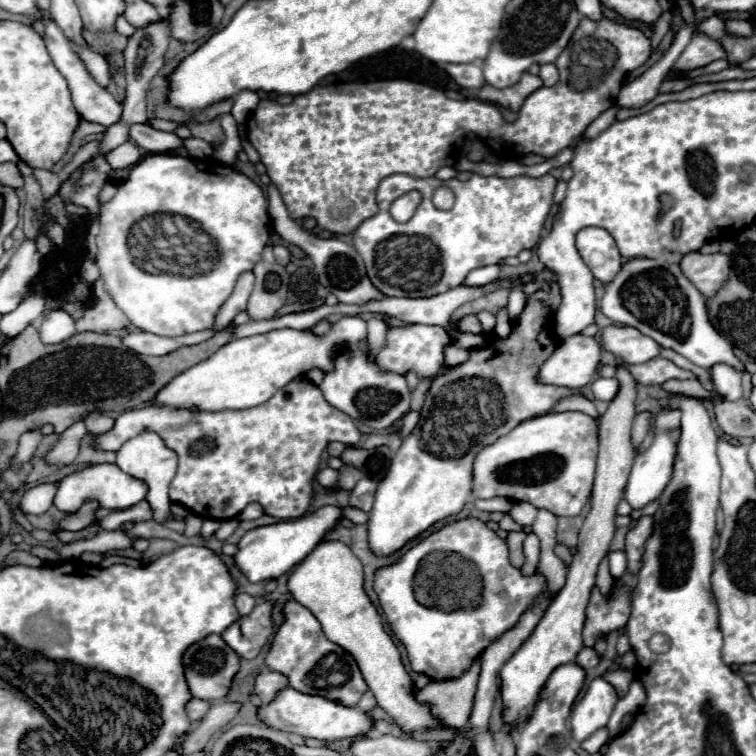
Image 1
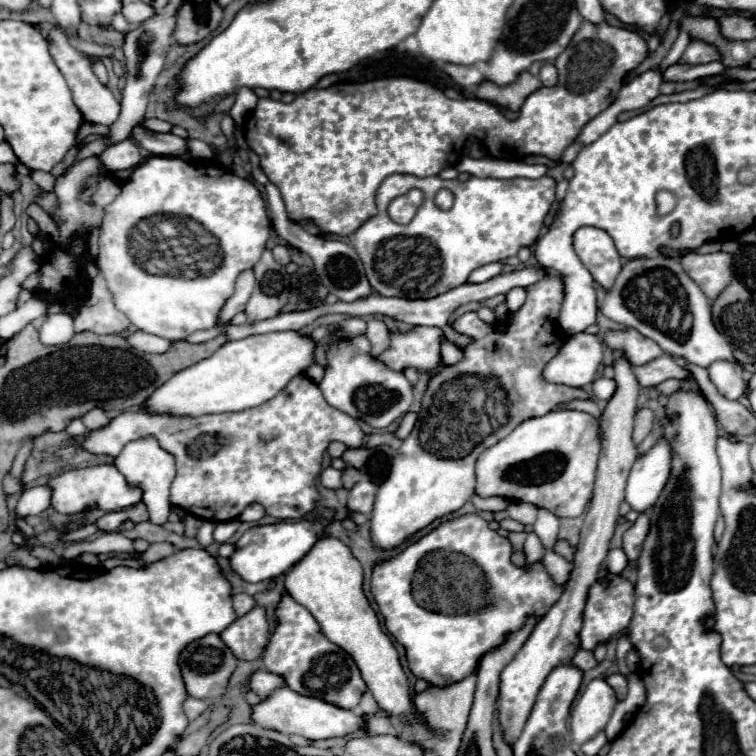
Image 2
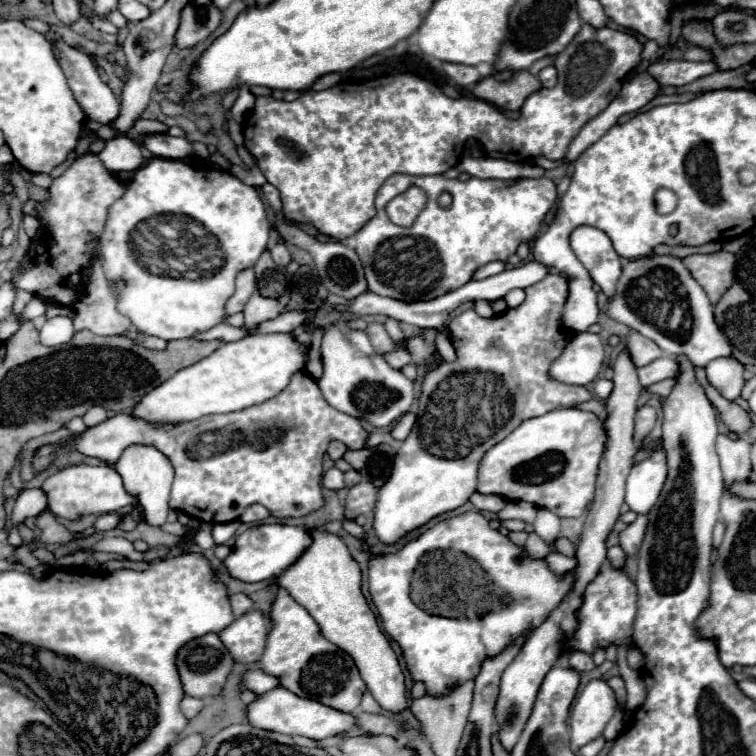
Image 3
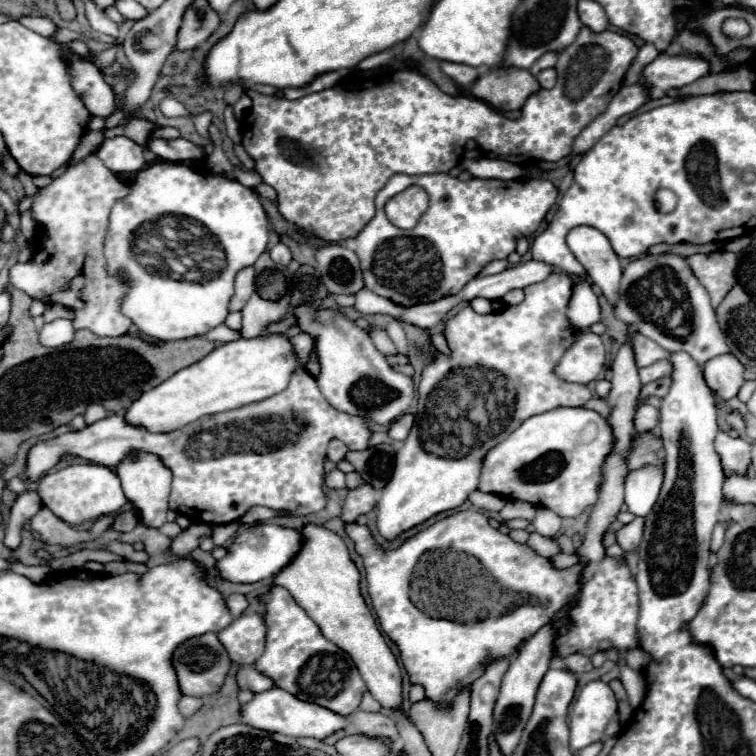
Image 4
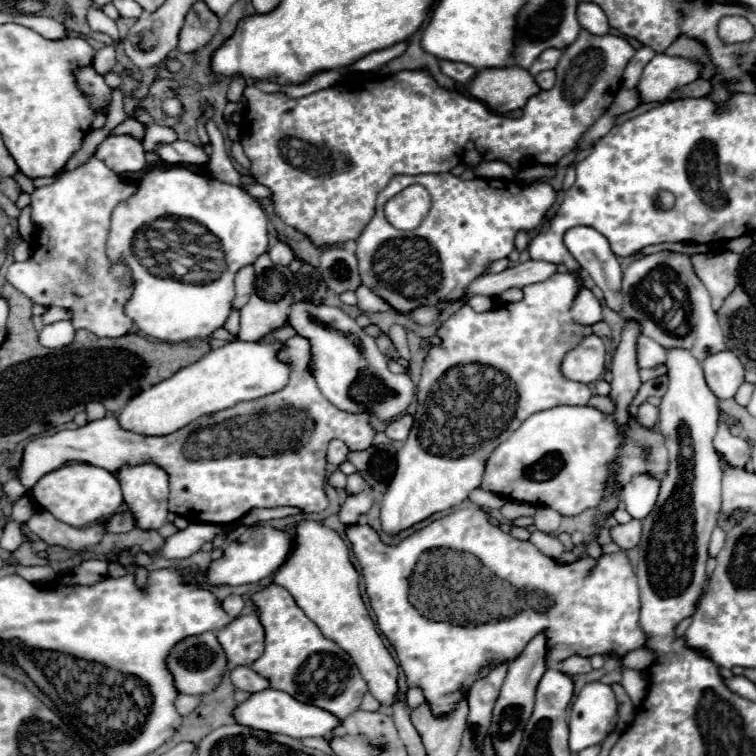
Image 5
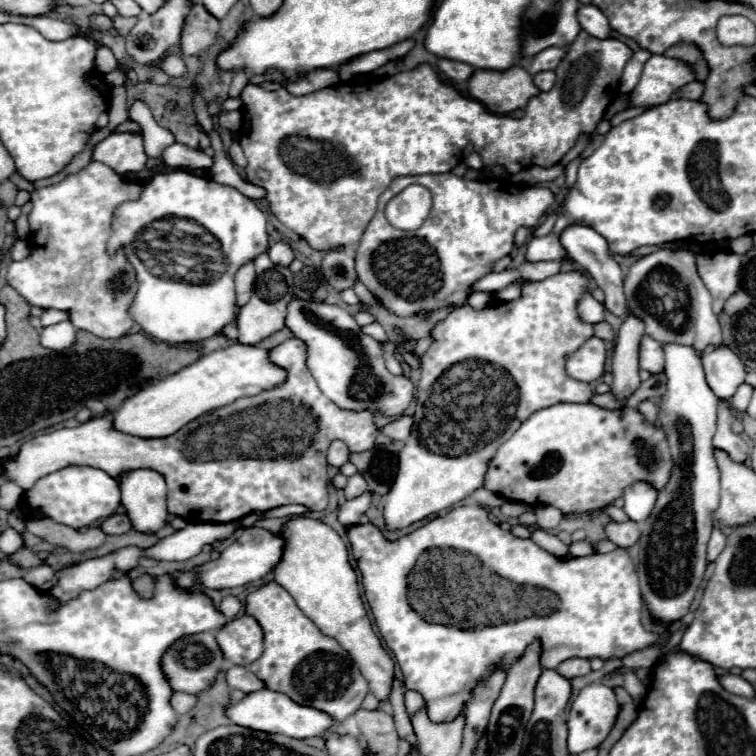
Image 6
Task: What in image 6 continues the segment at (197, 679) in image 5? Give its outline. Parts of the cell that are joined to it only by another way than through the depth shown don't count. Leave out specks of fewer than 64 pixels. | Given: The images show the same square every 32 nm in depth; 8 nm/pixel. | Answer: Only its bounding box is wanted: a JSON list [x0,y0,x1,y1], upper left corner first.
[162,632,224,694]

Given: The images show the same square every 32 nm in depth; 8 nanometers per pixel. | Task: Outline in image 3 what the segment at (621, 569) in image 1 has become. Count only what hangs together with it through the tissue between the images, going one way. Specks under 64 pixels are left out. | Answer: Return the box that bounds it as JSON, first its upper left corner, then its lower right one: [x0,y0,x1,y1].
[607,546,626,569]

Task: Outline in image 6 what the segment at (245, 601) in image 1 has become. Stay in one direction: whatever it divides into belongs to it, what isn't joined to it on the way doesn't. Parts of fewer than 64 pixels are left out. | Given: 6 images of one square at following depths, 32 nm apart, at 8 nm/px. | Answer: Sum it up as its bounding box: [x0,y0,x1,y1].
[220,596,242,620]

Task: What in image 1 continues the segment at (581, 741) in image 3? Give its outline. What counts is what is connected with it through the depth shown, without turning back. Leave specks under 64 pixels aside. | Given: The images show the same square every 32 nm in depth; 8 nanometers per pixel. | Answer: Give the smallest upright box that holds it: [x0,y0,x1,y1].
[572,678,618,742]

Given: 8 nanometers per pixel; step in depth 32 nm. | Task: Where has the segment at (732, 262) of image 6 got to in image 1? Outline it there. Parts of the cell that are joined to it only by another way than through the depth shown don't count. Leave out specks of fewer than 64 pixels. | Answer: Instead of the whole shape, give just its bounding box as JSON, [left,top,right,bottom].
[680,252,730,298]

